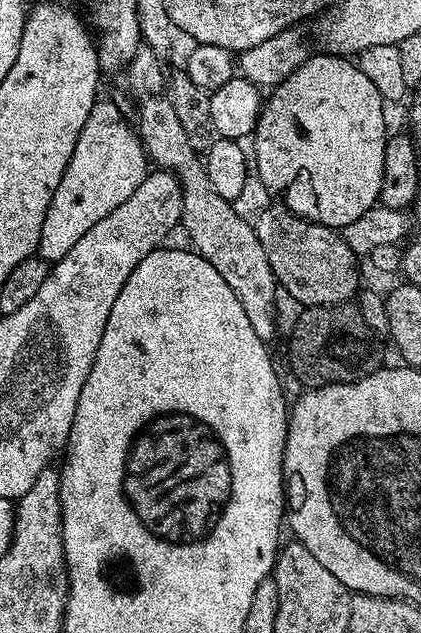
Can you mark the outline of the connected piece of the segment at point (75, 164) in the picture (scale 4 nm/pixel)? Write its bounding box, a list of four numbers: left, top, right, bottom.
[37,99,149,262]

